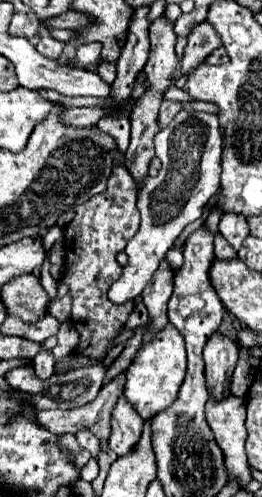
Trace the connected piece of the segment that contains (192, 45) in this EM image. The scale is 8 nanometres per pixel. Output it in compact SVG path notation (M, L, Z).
M204 22L190 32L188 44L184 48L184 58L182 58L182 74L196 68L212 50L222 46L218 34L212 32L212 30L214 28L210 28L210 24Z

